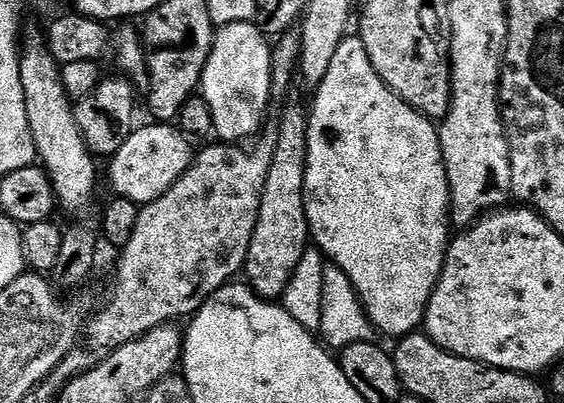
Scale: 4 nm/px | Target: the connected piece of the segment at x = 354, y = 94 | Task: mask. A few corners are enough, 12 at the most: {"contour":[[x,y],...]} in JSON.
{"contour":[[347,36],[307,118],[310,240],[382,336],[453,237],[432,118]]}

